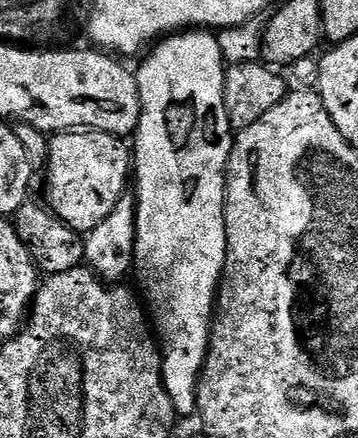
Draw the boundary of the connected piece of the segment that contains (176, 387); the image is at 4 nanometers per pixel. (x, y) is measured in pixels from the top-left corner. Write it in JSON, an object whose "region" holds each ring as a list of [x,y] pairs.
{"region":[[[181,30],[153,43],[140,62],[140,69],[134,72],[140,95],[140,125],[134,133],[134,276],[140,279],[139,291],[154,321],[154,332],[162,353],[166,394],[170,394],[177,417],[195,417],[196,384],[208,353],[208,335],[212,333],[216,293],[226,258],[224,198],[228,156],[232,153],[234,139],[234,129],[224,101],[226,61],[217,37],[211,31]]]}

